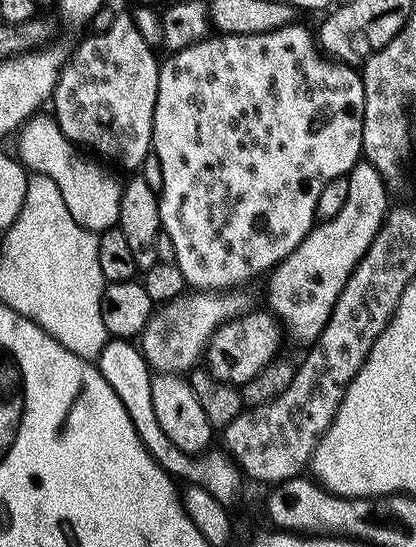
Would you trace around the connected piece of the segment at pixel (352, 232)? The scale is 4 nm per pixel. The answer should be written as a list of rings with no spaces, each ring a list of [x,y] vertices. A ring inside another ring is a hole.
[[[358,162],[347,174],[347,202],[343,210],[335,214],[335,218],[320,221],[268,273],[269,304],[268,311],[277,317],[284,331],[297,344],[308,346],[319,338],[323,326],[327,326],[327,318],[331,318],[331,310],[335,310],[335,302],[339,294],[343,294],[343,286],[347,286],[347,278],[359,266],[363,254],[367,254],[367,246],[375,238],[386,212],[391,207],[390,193],[383,178],[375,166]]]

